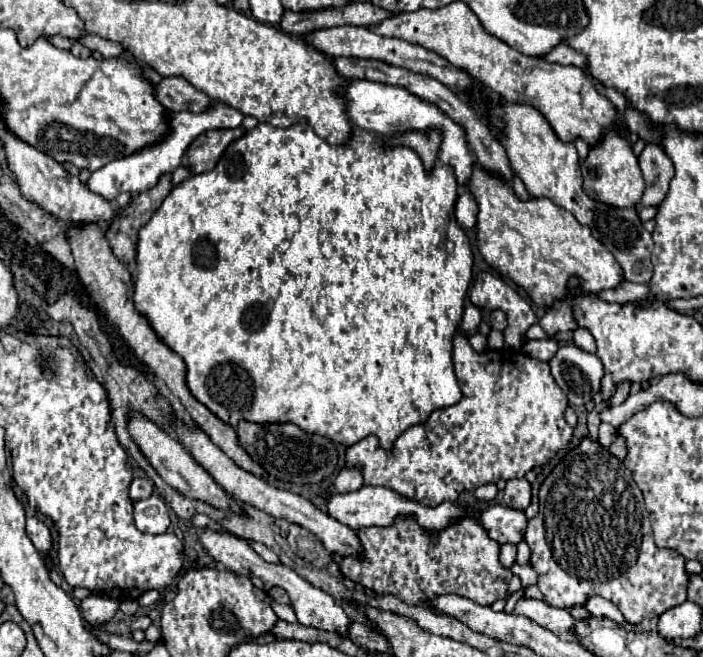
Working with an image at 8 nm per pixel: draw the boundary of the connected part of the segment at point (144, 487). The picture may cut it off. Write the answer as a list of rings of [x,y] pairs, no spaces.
[[[134,479],[130,485],[130,497],[132,501],[140,501],[146,499],[154,493],[154,485],[148,479]]]

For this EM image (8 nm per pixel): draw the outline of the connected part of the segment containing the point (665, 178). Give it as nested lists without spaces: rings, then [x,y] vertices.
[[[646,145],[644,151],[638,157],[638,165],[642,169],[642,177],[646,181],[646,189],[644,195],[640,199],[640,205],[660,205],[662,199],[668,193],[668,185],[670,179],[674,177],[674,165],[672,161],[666,157],[666,153],[662,151],[660,145]]]

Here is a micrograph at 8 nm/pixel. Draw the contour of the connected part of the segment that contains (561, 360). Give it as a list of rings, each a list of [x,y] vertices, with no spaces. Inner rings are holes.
[[[562,343],[558,353],[550,359],[550,367],[572,407],[592,401],[600,391],[600,379],[604,373],[602,363],[596,355],[586,353],[576,345]]]

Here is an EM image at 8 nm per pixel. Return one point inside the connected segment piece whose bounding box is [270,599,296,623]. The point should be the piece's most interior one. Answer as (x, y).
(285, 612)

